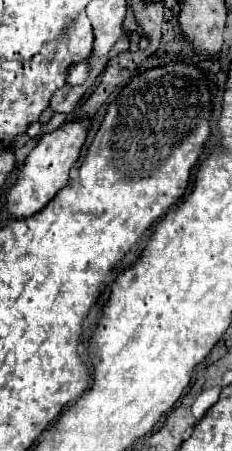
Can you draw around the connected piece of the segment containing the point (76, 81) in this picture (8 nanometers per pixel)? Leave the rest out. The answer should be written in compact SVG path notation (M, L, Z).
M78 62L78 64L70 66L70 70L68 70L68 84L72 84L72 86L84 84L88 80L88 76L90 76L90 70L92 70L90 62Z

